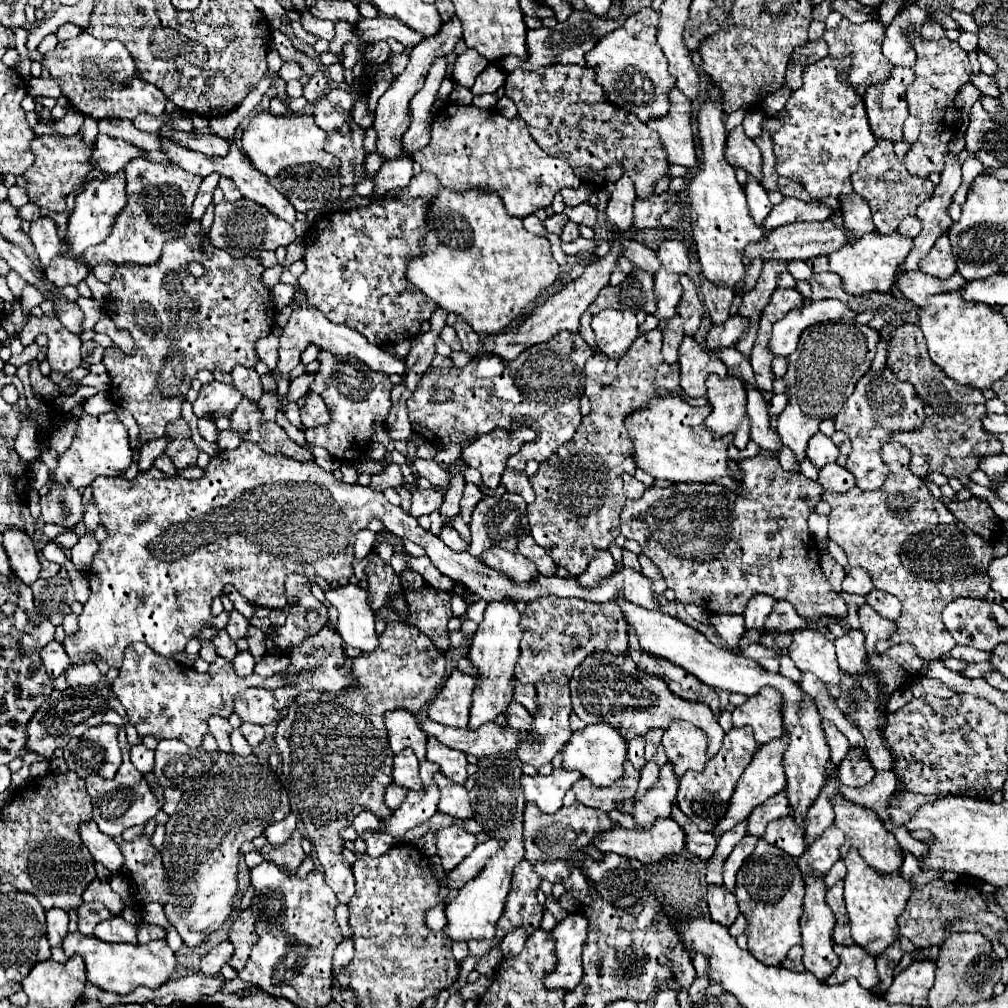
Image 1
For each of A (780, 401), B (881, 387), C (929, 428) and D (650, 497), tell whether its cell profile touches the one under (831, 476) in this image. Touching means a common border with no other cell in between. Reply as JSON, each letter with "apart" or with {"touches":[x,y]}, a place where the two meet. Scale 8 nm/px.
{"A":"apart","B":{"touches":[851,473]},"C":"apart","D":{"touches":[820,486]}}

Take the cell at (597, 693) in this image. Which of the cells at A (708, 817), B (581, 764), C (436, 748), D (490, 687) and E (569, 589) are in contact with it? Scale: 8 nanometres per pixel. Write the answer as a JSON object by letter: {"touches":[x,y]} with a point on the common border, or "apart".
{"A":{"touches":[719,748]},"B":{"touches":[611,727]},"C":"apart","D":"apart","E":"apart"}

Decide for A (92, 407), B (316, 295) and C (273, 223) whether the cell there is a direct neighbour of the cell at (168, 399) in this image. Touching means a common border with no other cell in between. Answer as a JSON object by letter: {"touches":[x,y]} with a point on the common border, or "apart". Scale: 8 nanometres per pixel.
{"A":{"touches":[111,398]},"B":"apart","C":{"touches":[227,251]}}

